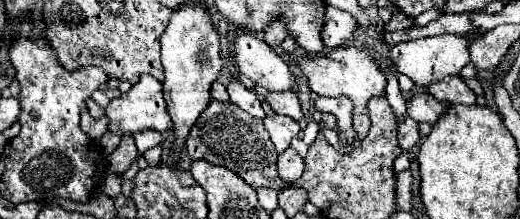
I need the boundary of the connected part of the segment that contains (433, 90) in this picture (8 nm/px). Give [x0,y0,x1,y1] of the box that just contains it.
[427,75,477,105]

